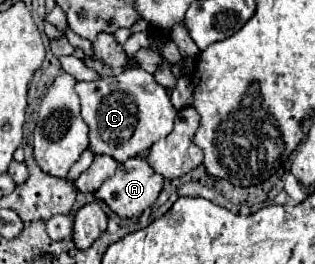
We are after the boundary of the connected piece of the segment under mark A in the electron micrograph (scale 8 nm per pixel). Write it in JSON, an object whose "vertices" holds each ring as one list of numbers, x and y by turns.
{"vertices":[[139,154,135,158,129,158,129,160,121,162,115,176,111,176,95,192,95,196,101,198,115,214,119,214,123,218,133,218,133,216,141,216,143,210,147,210,157,200,157,196,163,188,163,182,165,182,165,178,151,168,151,164,147,162,147,158,143,154]]}

